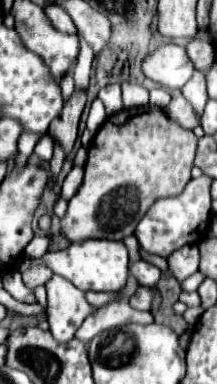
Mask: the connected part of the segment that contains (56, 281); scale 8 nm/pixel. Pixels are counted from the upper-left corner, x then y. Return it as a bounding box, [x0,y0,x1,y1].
[45,275,95,341]

